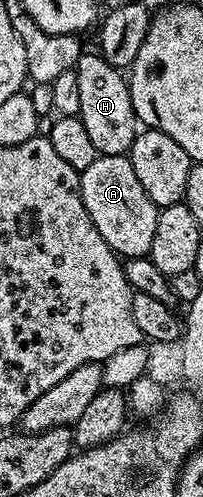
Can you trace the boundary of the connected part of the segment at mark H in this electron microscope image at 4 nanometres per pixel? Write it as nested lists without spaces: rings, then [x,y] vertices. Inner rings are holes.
[[[85,51],[81,54],[74,69],[78,78],[79,118],[85,124],[99,155],[122,156],[131,149],[138,131],[128,81],[121,69],[110,66],[110,62],[106,62],[103,56],[92,52]]]

